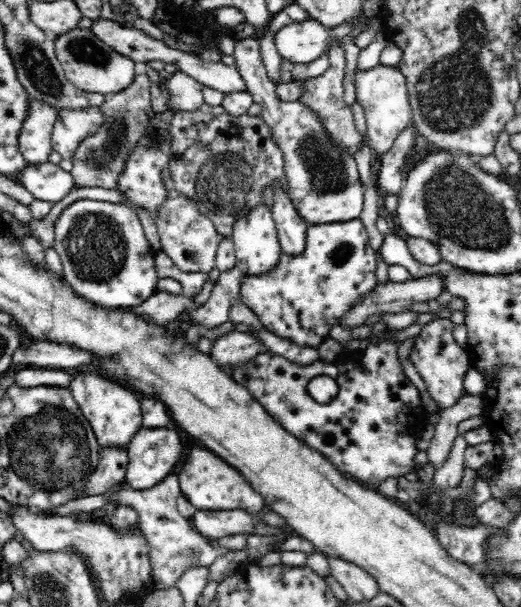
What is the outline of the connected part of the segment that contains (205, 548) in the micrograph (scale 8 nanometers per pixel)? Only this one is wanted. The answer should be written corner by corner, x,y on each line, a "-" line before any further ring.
176,468
168,477
164,477
158,485
150,489
132,489
126,483
122,483
119,488
108,497
109,505
130,506
138,512
138,526
142,528
146,540
148,540
148,556
151,559
152,574
155,578
155,587
153,590
162,590
176,585
186,574
188,569
193,567
209,567
220,555
219,548
209,539
203,536
198,530
194,530
188,523
188,518
183,517
176,508
176,499
181,495
179,476

